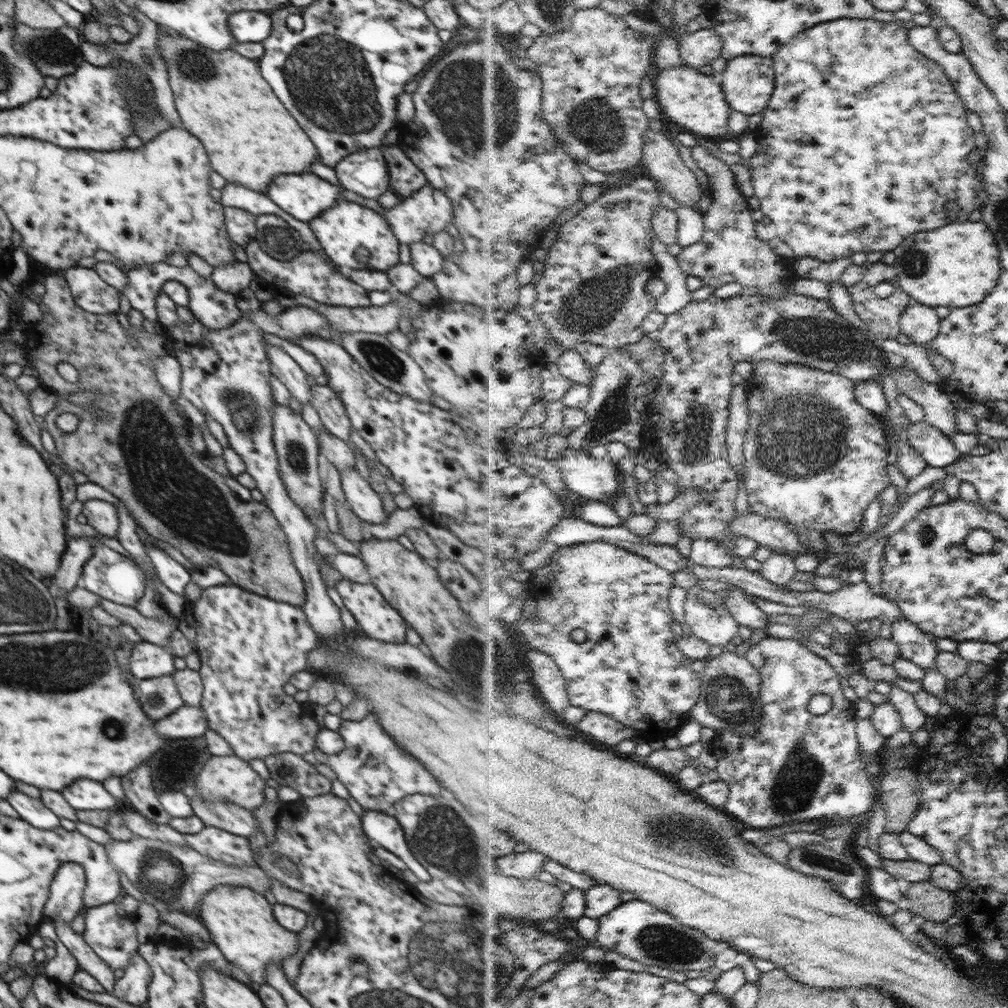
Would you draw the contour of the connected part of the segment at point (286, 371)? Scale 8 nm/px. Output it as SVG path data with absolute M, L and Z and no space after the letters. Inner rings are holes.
M269 344L267 351L271 374L276 376L286 386L291 396L296 397L301 404L310 403L312 389L306 379L306 371L281 348Z

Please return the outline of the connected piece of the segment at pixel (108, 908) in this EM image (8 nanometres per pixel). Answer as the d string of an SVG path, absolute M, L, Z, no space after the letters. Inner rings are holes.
M118 902L89 907L84 915L86 927L82 934L83 939L111 969L126 968L140 945L132 916L123 913Z

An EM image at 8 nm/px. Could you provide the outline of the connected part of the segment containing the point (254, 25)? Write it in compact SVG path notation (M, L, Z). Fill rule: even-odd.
M258 11L234 12L228 19L230 32L238 43L261 43L270 36L272 22L266 14Z

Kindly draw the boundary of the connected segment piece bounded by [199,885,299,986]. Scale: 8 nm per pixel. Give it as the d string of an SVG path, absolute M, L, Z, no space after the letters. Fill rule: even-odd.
M218 885L201 896L200 920L208 929L212 942L234 967L253 980L255 986L266 983L267 966L280 963L283 958L295 955L299 936L284 928L273 913L273 905L263 894L238 885Z

